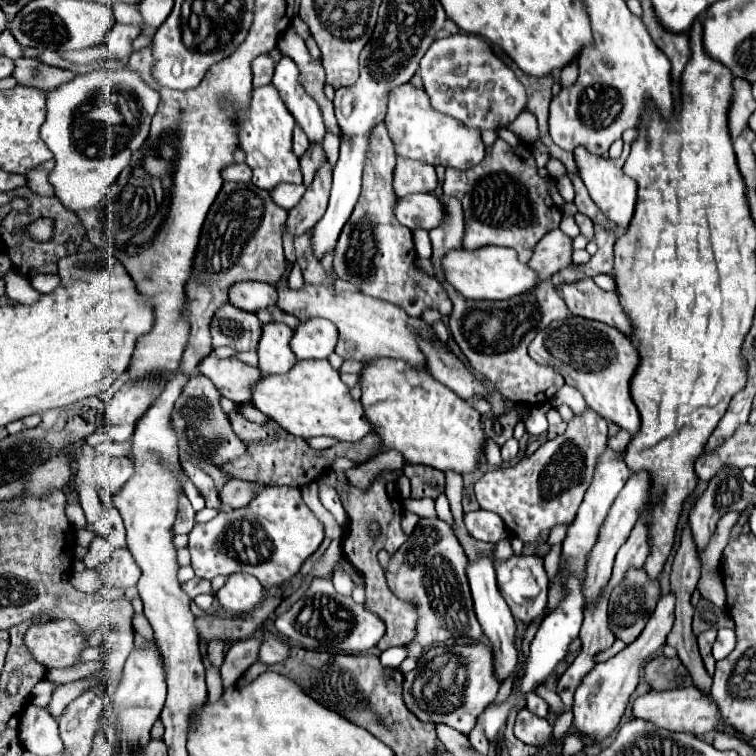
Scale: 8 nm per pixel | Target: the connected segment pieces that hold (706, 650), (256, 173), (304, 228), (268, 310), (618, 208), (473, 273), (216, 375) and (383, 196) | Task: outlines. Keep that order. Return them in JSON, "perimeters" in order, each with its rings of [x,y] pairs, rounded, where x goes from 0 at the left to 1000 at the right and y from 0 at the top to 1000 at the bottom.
{"perimeters":[[[[938,832],[938,835],[930,835],[925,843],[922,843],[922,851],[925,851],[925,861],[927,861],[927,869],[930,869],[930,877],[938,888],[938,893],[943,893],[946,888],[946,872],[940,866],[940,853],[948,843],[948,835],[946,832]]],[[[361,112],[340,115],[332,123],[332,136],[327,144],[313,144],[308,136],[295,131],[300,139],[303,155],[311,160],[316,171],[316,194],[324,200],[324,216],[335,226],[335,242],[345,250],[358,253],[366,242],[390,242],[398,245],[398,224],[396,224],[396,210],[385,200],[385,181],[390,171],[390,157],[377,142],[374,131],[366,126]]],[[[430,216],[419,226],[414,242],[406,247],[401,263],[393,269],[393,274],[382,279],[380,300],[385,303],[388,311],[406,308],[417,300],[419,290],[425,290],[425,284],[430,282],[435,266],[435,250],[438,250],[438,221],[435,216]]],[[[351,406],[351,409],[340,411],[340,419],[343,419],[343,425],[348,425],[348,427],[353,427],[353,425],[372,425],[372,427],[382,430],[385,435],[390,435],[390,433],[393,433],[393,427],[396,427],[396,422],[393,422],[393,419],[380,417],[380,414],[377,414],[377,411],[372,411],[369,406]]],[[[825,190],[824,202],[816,210],[800,210],[795,205],[779,205],[779,200],[774,200],[774,194],[761,194],[761,200],[758,200],[763,224],[766,224],[766,234],[771,237],[774,247],[779,250],[782,263],[821,303],[829,303],[829,298],[837,287],[837,279],[840,279],[840,266],[843,266],[843,239],[824,229],[824,216],[829,213],[833,198],[835,192]]],[[[642,324],[631,332],[599,329],[583,340],[583,356],[591,374],[597,374],[618,396],[673,396],[700,385],[710,372],[710,361],[684,343],[684,335],[671,327]]],[[[284,467],[274,470],[261,483],[261,493],[276,499],[290,520],[313,536],[332,528],[332,509],[345,499],[343,488],[316,478],[313,472],[292,475]]],[[[509,163],[496,165],[491,173],[491,197],[480,226],[478,258],[467,276],[467,284],[448,311],[440,356],[448,369],[459,369],[475,377],[478,388],[528,403],[541,419],[557,419],[562,406],[575,406],[583,417],[597,417],[599,406],[591,385],[581,369],[554,364],[549,356],[549,327],[544,306],[538,300],[530,300],[520,284],[520,221],[522,200],[515,184],[515,173],[509,173]]]]}

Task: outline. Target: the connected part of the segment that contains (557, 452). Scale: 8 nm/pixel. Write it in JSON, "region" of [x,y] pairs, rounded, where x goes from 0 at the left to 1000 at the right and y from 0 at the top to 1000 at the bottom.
{"region":[[[776,541],[771,549],[758,552],[753,557],[753,565],[745,575],[739,575],[731,583],[724,583],[702,604],[689,607],[681,618],[644,623],[628,639],[631,663],[634,663],[636,673],[652,676],[665,687],[665,692],[668,692],[671,702],[676,705],[676,710],[689,713],[694,721],[697,718],[716,718],[716,716],[721,716],[721,710],[726,708],[726,702],[731,697],[758,692],[758,687],[763,681],[763,673],[769,668],[769,660],[771,660],[774,649],[779,647],[779,642],[784,636],[787,612],[790,612],[792,602],[800,597],[800,591],[803,591],[803,557],[795,549],[790,549],[787,544]]]}

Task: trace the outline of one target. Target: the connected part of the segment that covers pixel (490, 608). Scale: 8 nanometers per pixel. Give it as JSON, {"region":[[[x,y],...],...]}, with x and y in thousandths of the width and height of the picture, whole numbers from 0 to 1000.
{"region":[[[634,734],[634,739],[620,742],[618,745],[618,766],[620,766],[620,776],[623,776],[623,787],[626,787],[626,800],[628,800],[628,811],[631,819],[636,824],[639,837],[647,843],[647,848],[652,851],[652,866],[655,866],[655,885],[657,893],[663,898],[671,898],[676,893],[676,888],[681,885],[684,877],[684,858],[681,858],[681,819],[673,808],[673,800],[668,798],[660,776],[657,776],[657,761],[655,761],[655,747],[652,739]]]}

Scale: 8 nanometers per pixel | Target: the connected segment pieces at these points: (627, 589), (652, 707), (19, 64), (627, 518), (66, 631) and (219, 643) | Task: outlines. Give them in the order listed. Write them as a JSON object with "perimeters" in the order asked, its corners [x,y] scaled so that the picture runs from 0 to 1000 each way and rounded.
{"perimeters":[[[[835,753],[821,774],[816,774],[808,784],[806,795],[806,832],[824,851],[837,851],[845,837],[853,832],[856,819],[861,816],[866,800],[872,795],[872,769],[861,769],[851,753]]],[[[917,906],[888,911],[888,914],[864,914],[861,911],[835,930],[835,943],[843,951],[856,951],[866,962],[885,964],[885,967],[911,967],[922,975],[935,975],[943,967],[943,962],[948,956],[948,946],[951,946],[948,930],[943,925],[938,925],[933,917],[927,917],[925,911],[919,911]]],[[[28,75],[28,78],[20,81],[17,102],[22,104],[25,112],[46,115],[46,118],[67,123],[81,110],[97,104],[99,97],[91,94],[91,91],[78,91],[78,89],[62,86],[52,78],[44,78],[44,75]]],[[[840,626],[829,634],[827,644],[821,647],[819,657],[813,660],[798,697],[795,697],[795,705],[792,705],[792,713],[779,734],[779,742],[776,742],[776,766],[774,766],[774,795],[782,798],[792,784],[795,779],[803,774],[806,763],[808,763],[808,753],[811,753],[811,742],[813,742],[813,734],[816,729],[821,726],[821,721],[829,716],[837,694],[843,692],[845,681],[843,681],[843,673],[848,673],[848,668],[856,663],[856,647],[858,647],[858,628],[856,626]]],[[[91,819],[41,827],[30,843],[36,861],[60,882],[94,882],[104,861],[112,856],[112,843],[102,824]]],[[[284,845],[284,848],[276,848],[276,856],[274,856],[274,866],[276,866],[276,874],[282,880],[292,880],[295,877],[295,869],[298,869],[298,848],[295,845]]]]}

